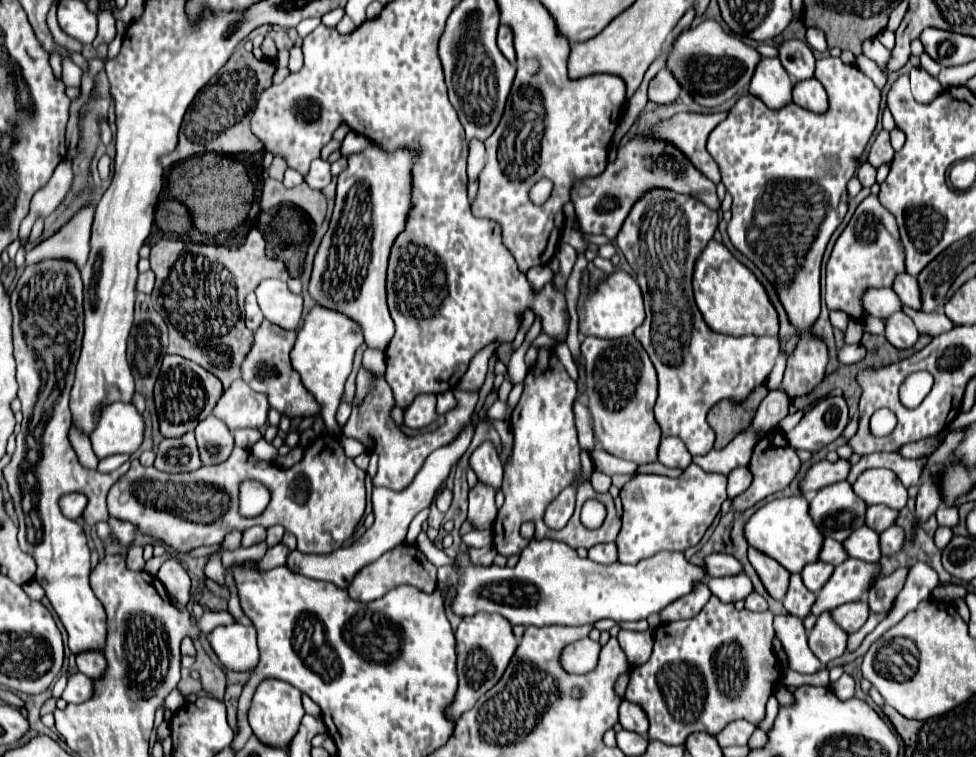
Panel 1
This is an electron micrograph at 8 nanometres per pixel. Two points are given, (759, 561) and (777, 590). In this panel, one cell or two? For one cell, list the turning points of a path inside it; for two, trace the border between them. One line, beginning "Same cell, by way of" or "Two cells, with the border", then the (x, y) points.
Same cell, by way of (767, 577)

